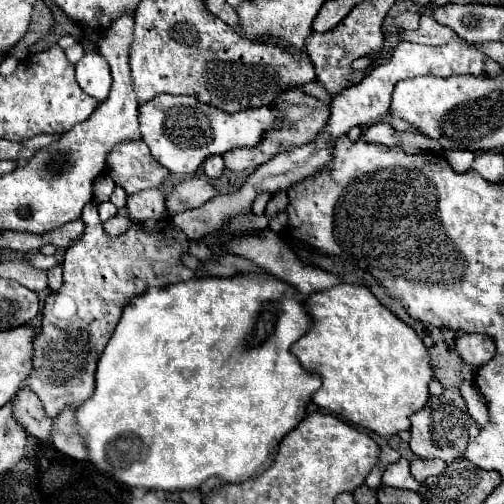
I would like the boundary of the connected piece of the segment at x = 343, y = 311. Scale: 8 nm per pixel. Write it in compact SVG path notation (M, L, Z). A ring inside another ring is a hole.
M339 283L327 291L317 291L305 299L307 313L311 317L311 329L293 343L291 351L299 359L305 371L317 373L323 381L321 389L313 393L311 401L325 411L345 417L349 423L365 427L377 435L395 435L411 427L409 417L421 411L429 399L429 381L433 379L431 363L423 341L417 333L391 311L387 311L367 287Z

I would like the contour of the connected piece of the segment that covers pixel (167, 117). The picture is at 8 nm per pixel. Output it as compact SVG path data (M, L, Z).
M159 95L155 101L139 107L139 123L143 141L151 149L151 155L171 173L193 175L199 165L211 155L223 155L237 147L255 147L261 143L269 129L277 129L283 121L269 107L247 109L247 113L219 113L209 105L199 103L195 97L171 97Z

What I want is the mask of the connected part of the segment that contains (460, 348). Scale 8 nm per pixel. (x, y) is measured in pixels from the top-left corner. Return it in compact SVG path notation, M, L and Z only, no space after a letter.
M461 335L455 339L455 345L459 357L473 367L485 365L495 353L495 343L487 335Z

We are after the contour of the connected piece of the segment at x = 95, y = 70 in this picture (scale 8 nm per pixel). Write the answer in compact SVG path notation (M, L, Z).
M97 47L85 51L81 61L75 65L75 71L77 83L87 95L95 97L97 101L107 99L107 93L111 89L111 73L107 59L99 53Z

